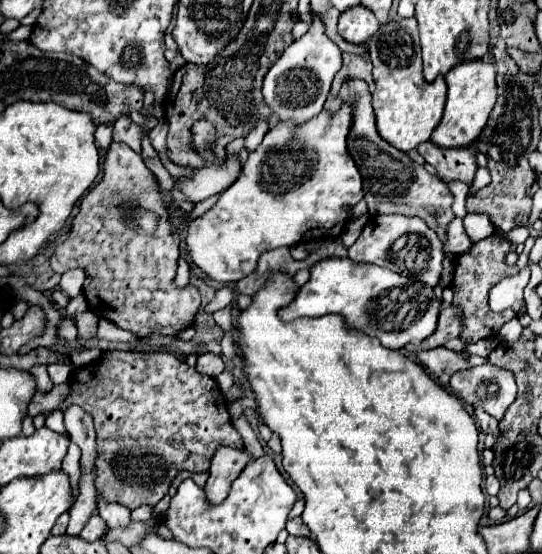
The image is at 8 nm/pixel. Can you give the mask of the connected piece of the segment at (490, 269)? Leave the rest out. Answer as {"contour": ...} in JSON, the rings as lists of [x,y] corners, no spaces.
{"contour":[[[489,235],[489,237],[481,239],[481,241],[477,241],[473,245],[471,253],[459,255],[455,259],[455,275],[453,275],[451,289],[455,293],[453,305],[459,305],[461,311],[463,311],[463,331],[461,331],[461,339],[465,343],[475,343],[479,339],[489,339],[489,337],[497,335],[499,329],[501,329],[501,325],[515,317],[515,311],[511,311],[511,309],[495,315],[495,313],[491,313],[491,309],[487,305],[489,287],[493,287],[495,283],[501,281],[501,271],[503,271],[501,239],[497,239],[495,235]]]}

